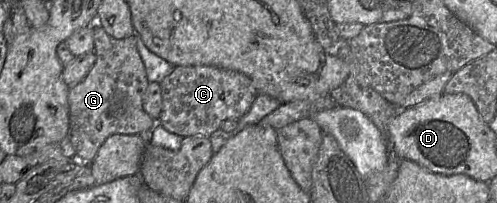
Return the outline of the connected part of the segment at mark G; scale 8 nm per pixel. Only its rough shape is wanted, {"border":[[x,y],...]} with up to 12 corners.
{"border":[[93,28],[96,61],[69,88],[69,139],[90,163],[156,122],[136,36]]}

